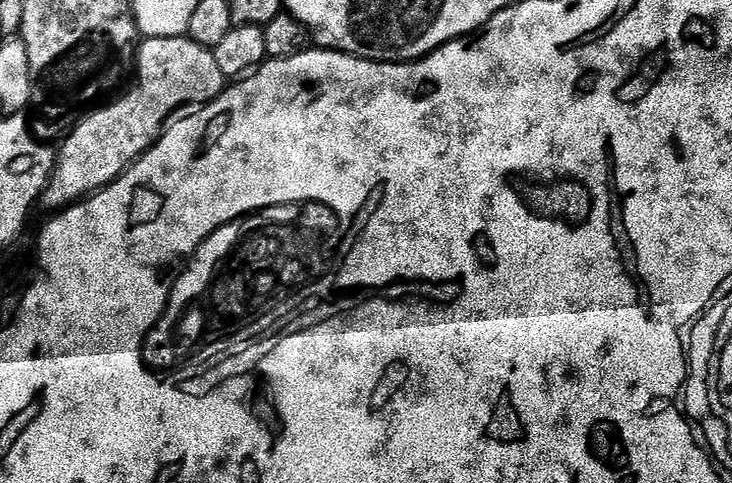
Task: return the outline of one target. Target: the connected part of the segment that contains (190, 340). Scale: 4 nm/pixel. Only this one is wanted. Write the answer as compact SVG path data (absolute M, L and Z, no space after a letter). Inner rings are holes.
M320 196L276 200L276 204L260 204L260 208L268 211L266 217L256 218L257 208L248 208L248 212L232 216L232 220L214 222L210 230L202 234L200 244L196 244L188 256L180 256L176 268L168 272L168 292L164 292L164 304L160 304L160 317L144 328L140 348L136 348L140 368L144 368L152 380L168 380L168 376L180 376L180 372L188 372L188 368L196 368L196 364L208 364L208 360L216 360L216 356L232 356L232 340L240 340L240 336L244 336L248 328L256 328L260 320L276 316L276 312L288 308L292 300L308 296L308 292L320 288L324 280L336 280L336 276L344 272L344 264L352 260L352 252L360 248L360 236L364 236L360 220L348 220L336 204L320 200ZM290 202L300 202L306 216L280 220L276 211Z

